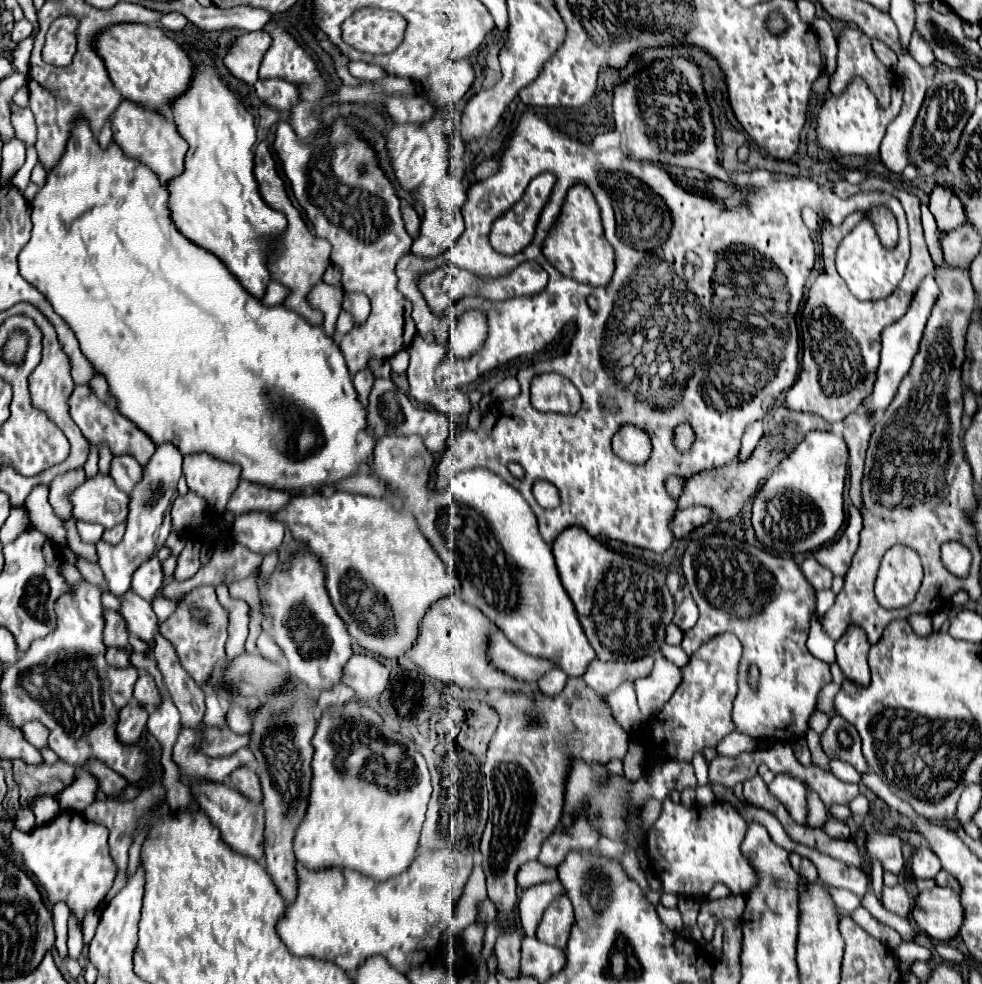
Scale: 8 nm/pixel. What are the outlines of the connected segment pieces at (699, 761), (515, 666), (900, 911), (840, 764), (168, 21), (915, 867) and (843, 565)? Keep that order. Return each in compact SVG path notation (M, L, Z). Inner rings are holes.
M702 754L693 757L692 766L697 779L697 787L708 784L708 764L706 764L706 760L704 760Z
M502 630L492 632L488 646L486 646L486 656L488 656L488 662L494 668L498 668L500 672L504 672L506 676L510 676L518 682L528 682L528 684L534 684L548 670L554 668L548 660L530 656L530 654L522 652L520 648L516 648L504 636Z
M898 884L894 888L884 886L882 902L884 902L884 908L890 910L890 912L894 912L894 914L898 914L902 918L908 918L910 916L912 906L910 906L910 898L908 898L908 894L906 894L906 890L904 890L902 884Z
M841 760L830 761L830 771L840 780L849 783L859 783L861 774L858 773L850 764Z
M166 14L160 18L160 24L170 32L180 32L186 26L186 22L188 20L184 16L178 16L178 14Z
M928 846L916 848L912 856L912 872L916 878L934 878L940 870L942 870L940 860Z
M852 506L850 508L850 516L846 522L846 528L842 532L842 536L838 540L834 540L832 544L826 544L822 548L816 550L816 560L828 568L832 574L836 576L844 576L850 568L850 560L858 548L860 542L860 530L862 530L862 516L860 512Z

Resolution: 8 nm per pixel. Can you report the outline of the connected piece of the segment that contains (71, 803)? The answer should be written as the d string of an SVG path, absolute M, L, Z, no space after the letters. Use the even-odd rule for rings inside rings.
M86 768L76 770L74 784L62 790L56 798L60 804L60 810L62 812L84 812L84 808L96 800L98 788L100 788L98 778L90 770Z

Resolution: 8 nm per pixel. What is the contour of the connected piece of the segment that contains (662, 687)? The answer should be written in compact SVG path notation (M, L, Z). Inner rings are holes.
M658 652L658 656L662 658L656 658L650 676L634 682L638 706L646 718L660 712L682 682L682 670L668 658L664 658L662 652Z

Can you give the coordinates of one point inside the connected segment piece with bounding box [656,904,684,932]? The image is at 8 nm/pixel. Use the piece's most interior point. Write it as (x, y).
(670, 917)

